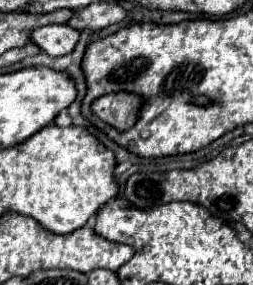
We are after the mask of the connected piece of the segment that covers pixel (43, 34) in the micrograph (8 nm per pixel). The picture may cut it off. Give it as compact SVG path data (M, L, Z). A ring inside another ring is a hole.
M46 25L46 27L36 27L30 37L32 43L38 45L46 55L62 57L76 47L80 33L68 25Z

